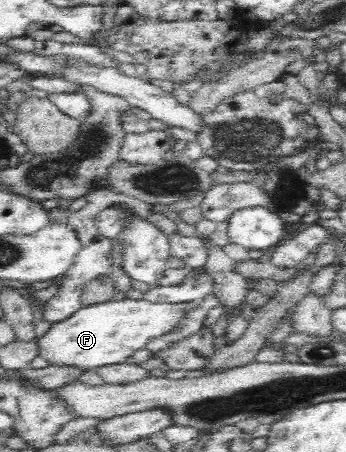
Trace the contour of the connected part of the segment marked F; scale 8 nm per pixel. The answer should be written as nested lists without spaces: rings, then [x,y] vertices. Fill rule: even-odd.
[[[146,299],[109,300],[100,304],[85,304],[84,307],[64,322],[52,325],[40,341],[40,354],[50,365],[100,368],[125,363],[136,350],[145,348],[154,338],[164,336],[166,332],[178,330],[182,320],[200,306],[200,301],[148,301]]]

